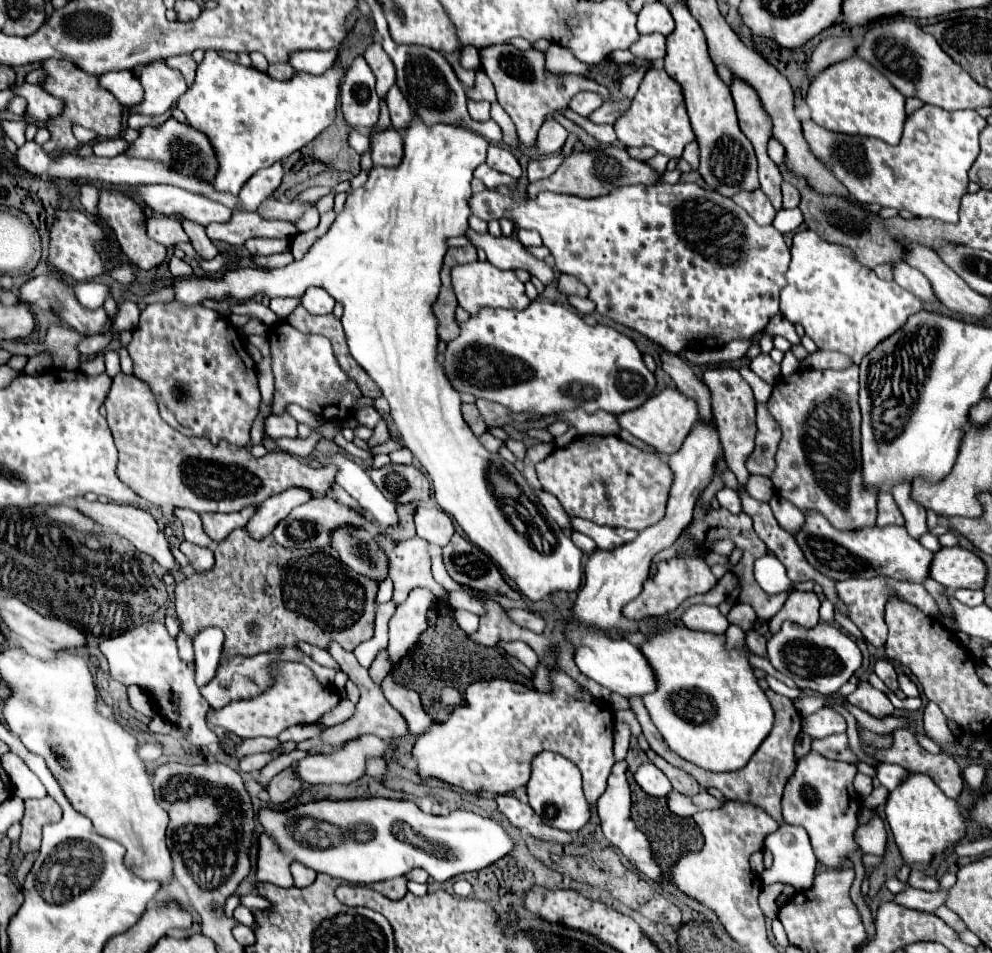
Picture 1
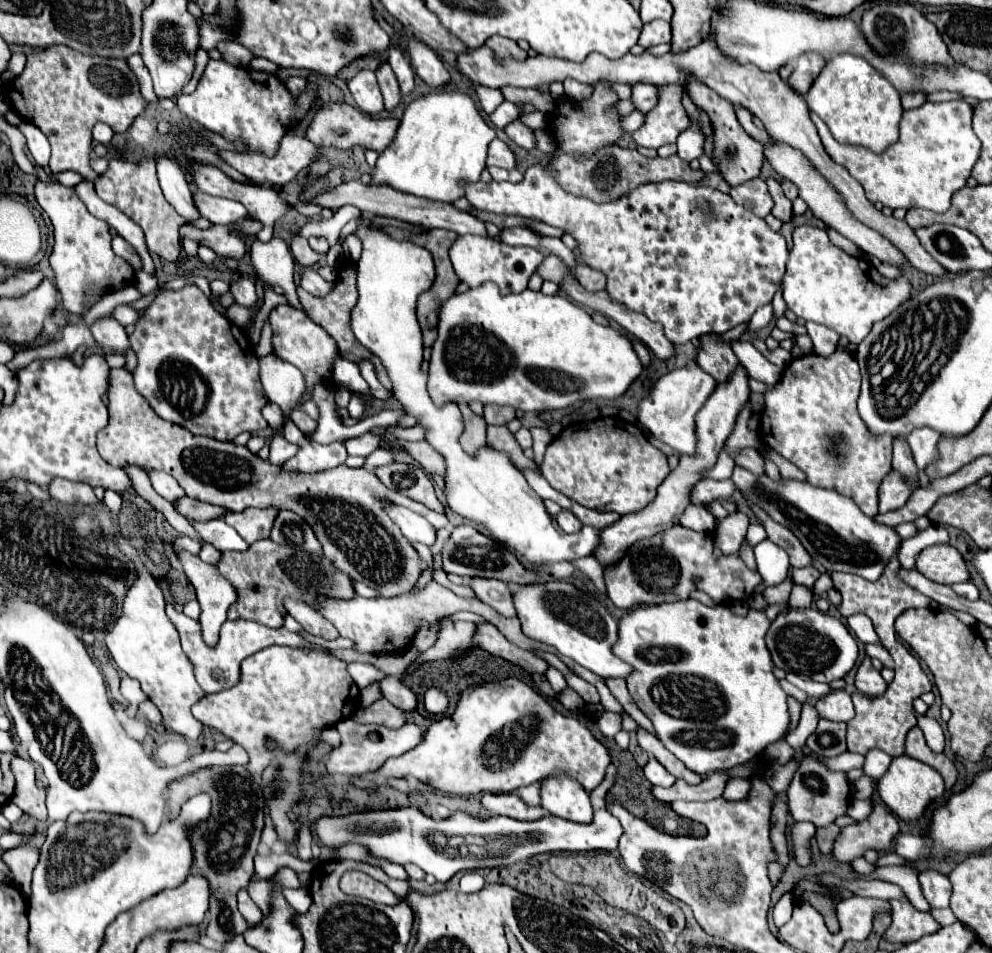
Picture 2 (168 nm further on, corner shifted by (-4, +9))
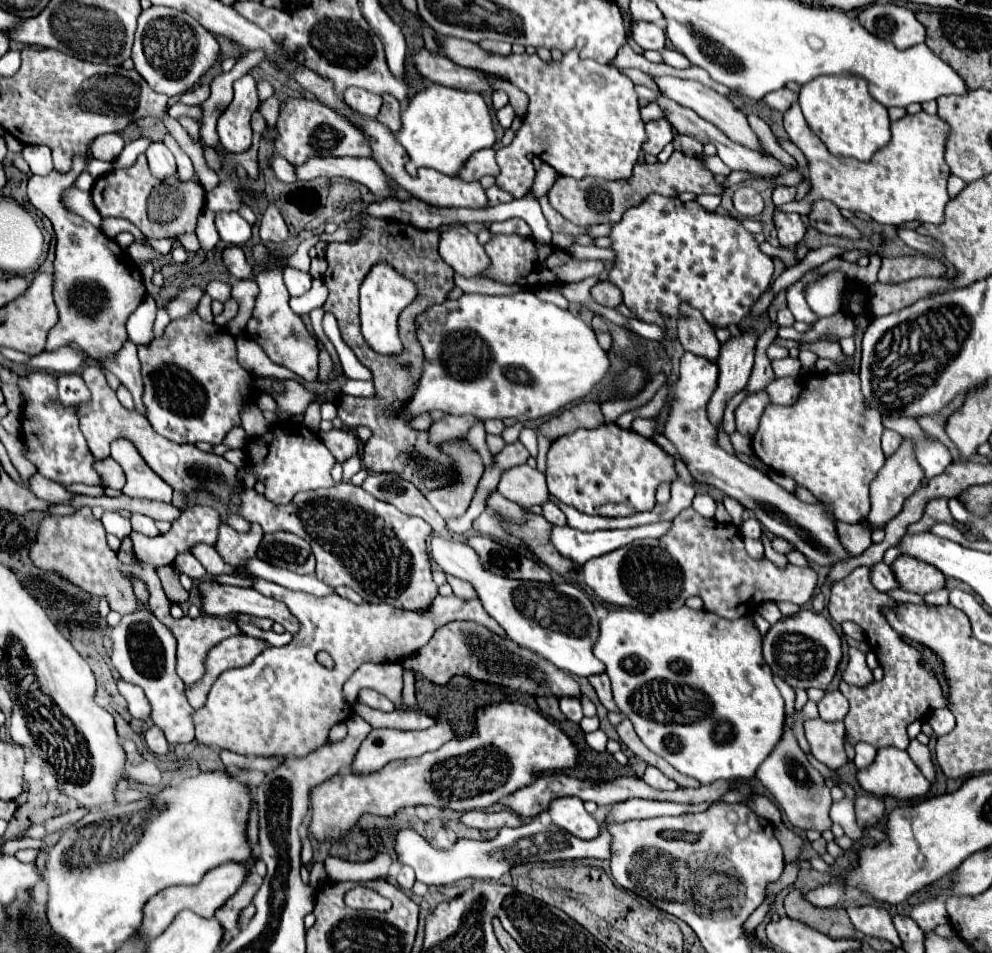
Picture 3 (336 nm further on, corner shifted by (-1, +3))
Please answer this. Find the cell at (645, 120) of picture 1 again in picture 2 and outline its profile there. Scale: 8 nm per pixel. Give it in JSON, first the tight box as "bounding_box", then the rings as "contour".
{"bounding_box":[633,85,691,149],"contour":[[[677,85],[661,87],[659,105],[645,115],[643,127],[633,133],[637,145],[659,149],[661,145],[675,143],[679,133],[691,125],[681,105],[681,91]]]}

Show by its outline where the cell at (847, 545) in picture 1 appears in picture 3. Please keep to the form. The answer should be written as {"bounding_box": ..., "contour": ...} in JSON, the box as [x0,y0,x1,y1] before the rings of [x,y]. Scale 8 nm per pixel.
{"bounding_box":[662,353,852,567],"contour":[[[684,353],[680,359],[680,375],[672,385],[674,399],[662,429],[662,435],[676,447],[676,451],[686,459],[688,471],[700,481],[710,483],[724,491],[728,497],[736,499],[746,511],[750,511],[766,531],[782,537],[804,553],[812,563],[822,567],[832,567],[840,561],[848,561],[852,555],[844,551],[836,535],[836,517],[832,517],[832,507],[826,503],[804,503],[794,493],[786,491],[774,483],[766,473],[754,469],[752,465],[740,461],[736,455],[726,453],[718,447],[716,427],[706,417],[706,403],[710,401],[718,381],[718,367],[694,353]]]}

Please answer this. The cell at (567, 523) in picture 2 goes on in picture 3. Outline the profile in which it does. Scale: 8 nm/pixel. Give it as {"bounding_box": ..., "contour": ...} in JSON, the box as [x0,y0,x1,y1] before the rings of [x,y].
{"bounding_box":[542,503,566,525],"contour":[[[544,503],[542,509],[544,509],[544,511],[542,511],[542,517],[544,517],[544,519],[548,519],[550,523],[556,523],[556,525],[566,525],[564,513],[560,511],[558,505],[554,505],[554,503]]]}

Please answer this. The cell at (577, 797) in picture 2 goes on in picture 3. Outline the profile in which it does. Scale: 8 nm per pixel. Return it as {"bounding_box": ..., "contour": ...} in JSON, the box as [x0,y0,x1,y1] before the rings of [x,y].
{"bounding_box":[548,797,600,839],"contour":[[[576,797],[554,799],[552,807],[548,809],[548,815],[552,823],[580,839],[594,839],[600,833],[598,821],[584,809],[582,799]]]}

